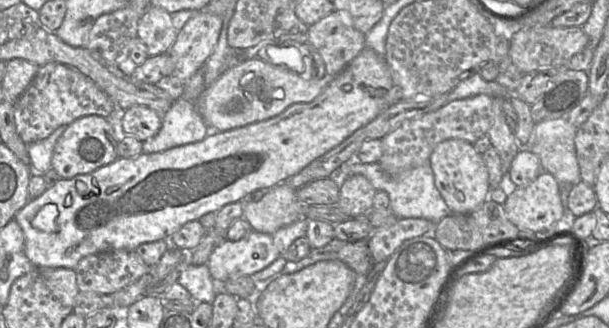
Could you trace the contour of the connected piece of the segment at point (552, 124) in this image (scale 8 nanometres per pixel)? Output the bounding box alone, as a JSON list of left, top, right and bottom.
[531,117,581,185]

